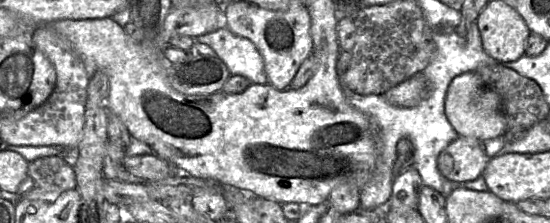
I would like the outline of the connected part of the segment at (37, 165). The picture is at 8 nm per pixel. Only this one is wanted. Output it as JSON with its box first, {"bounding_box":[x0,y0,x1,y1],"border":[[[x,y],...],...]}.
{"bounding_box":[17,156,76,200],"border":[[[50,156],[28,162],[27,177],[17,197],[28,200],[54,200],[76,188],[73,167],[61,156]]]}

